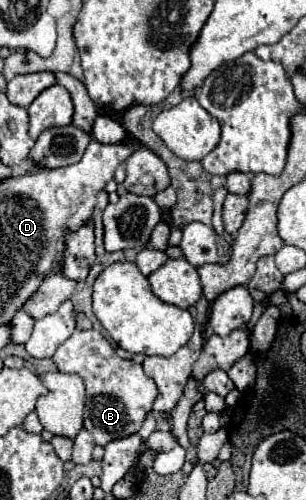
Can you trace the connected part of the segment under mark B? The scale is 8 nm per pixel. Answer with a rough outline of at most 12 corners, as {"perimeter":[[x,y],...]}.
{"perimeter":[[75,331],[53,355],[85,381],[97,445],[129,437],[157,387],[107,339]]}

